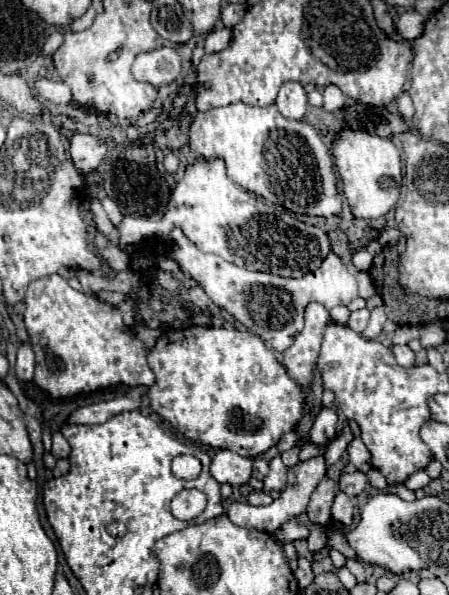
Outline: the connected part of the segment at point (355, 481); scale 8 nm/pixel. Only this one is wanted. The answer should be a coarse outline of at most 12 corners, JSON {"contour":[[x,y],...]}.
{"contour":[[362,472],[342,474],[338,488],[346,496],[358,496],[368,484]]}

